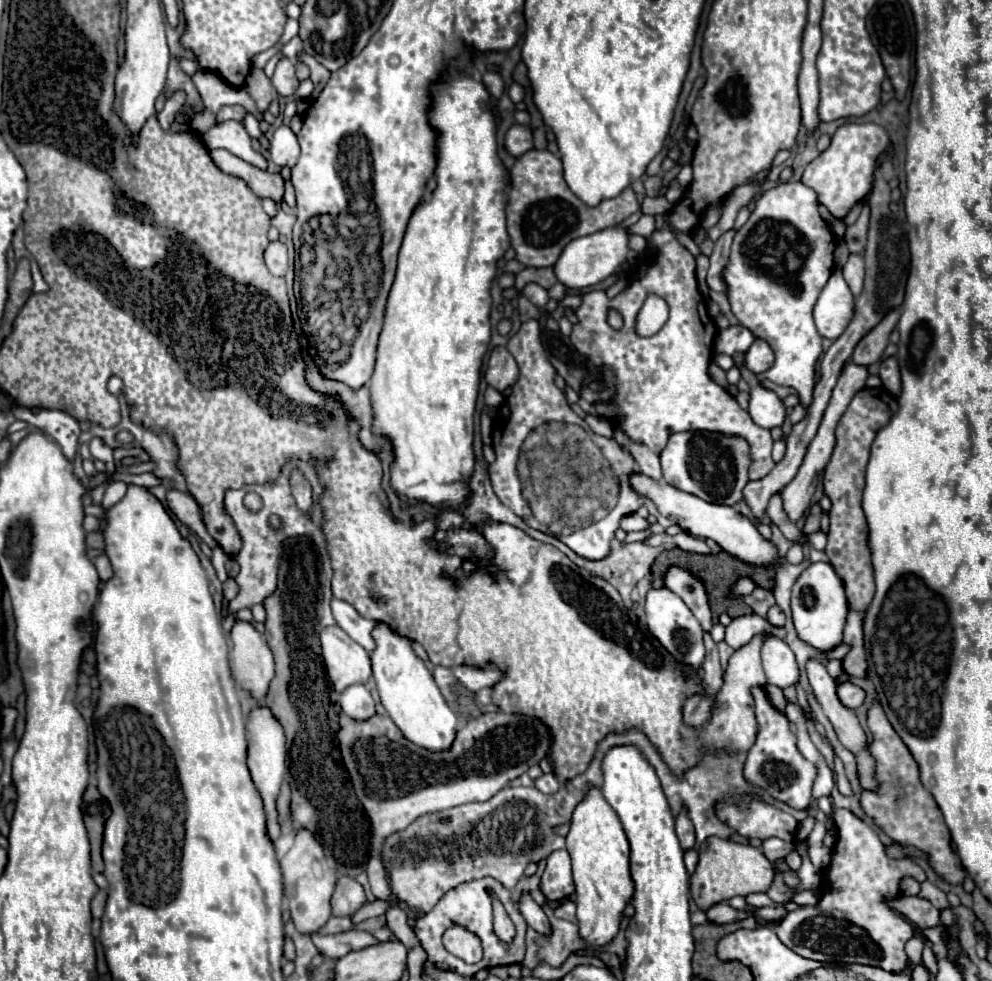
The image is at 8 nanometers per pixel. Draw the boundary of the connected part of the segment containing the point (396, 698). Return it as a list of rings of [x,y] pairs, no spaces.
[[[376,622],[372,630],[372,638],[376,642],[376,648],[370,652],[372,660],[372,674],[376,680],[376,688],[380,694],[380,700],[394,720],[394,724],[402,730],[402,734],[412,740],[418,746],[424,746],[428,750],[440,752],[448,750],[456,736],[456,714],[448,708],[444,696],[440,694],[432,672],[426,668],[424,660],[416,656],[412,648],[412,640],[396,634],[388,624]]]

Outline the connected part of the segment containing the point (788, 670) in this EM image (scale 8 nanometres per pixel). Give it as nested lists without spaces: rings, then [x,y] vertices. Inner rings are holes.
[[[768,638],[762,646],[764,674],[770,684],[778,688],[788,688],[798,684],[800,668],[796,664],[794,652],[780,638]]]

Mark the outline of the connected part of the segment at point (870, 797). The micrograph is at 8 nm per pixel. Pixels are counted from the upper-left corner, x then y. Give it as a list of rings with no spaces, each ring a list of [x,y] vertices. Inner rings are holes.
[[[876,702],[868,712],[868,728],[872,732],[870,752],[876,758],[876,778],[880,788],[876,792],[864,790],[860,796],[860,804],[868,816],[890,836],[890,840],[898,844],[914,846],[926,854],[930,854],[932,868],[950,884],[962,884],[966,872],[962,868],[960,858],[950,848],[950,832],[944,824],[942,812],[934,800],[934,796],[922,786],[918,776],[918,766],[904,746],[900,736],[894,732],[892,724],[888,722],[882,706]]]

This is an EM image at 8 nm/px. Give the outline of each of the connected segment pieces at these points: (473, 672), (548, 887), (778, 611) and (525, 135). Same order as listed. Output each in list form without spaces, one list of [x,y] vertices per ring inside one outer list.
[[[490,662],[486,666],[456,666],[454,676],[470,692],[478,692],[482,688],[492,688],[496,682],[500,682],[504,678],[504,672]]]
[[[556,850],[548,856],[540,890],[548,900],[564,900],[574,892],[570,856],[566,850]]]
[[[774,604],[774,606],[770,606],[770,610],[768,610],[768,614],[766,614],[766,620],[768,620],[772,626],[780,628],[780,626],[784,626],[786,616],[784,612],[782,612],[782,608],[780,608],[778,604]]]
[[[514,124],[508,134],[506,134],[506,150],[512,156],[522,156],[524,152],[534,148],[534,138],[532,138],[532,130],[528,126],[522,124]]]

